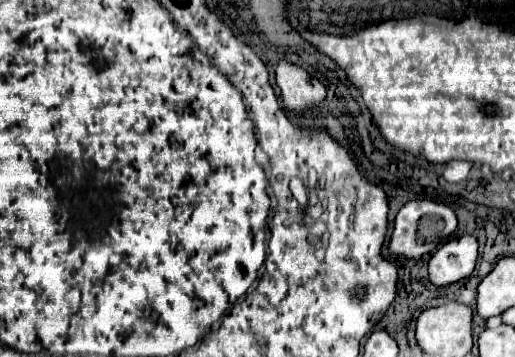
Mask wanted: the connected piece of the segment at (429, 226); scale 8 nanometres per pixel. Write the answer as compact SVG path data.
M428 198L412 200L400 208L400 212L394 220L390 250L404 258L420 258L420 256L432 252L436 246L440 246L456 230L456 226L458 226L458 220L450 206L428 200Z

